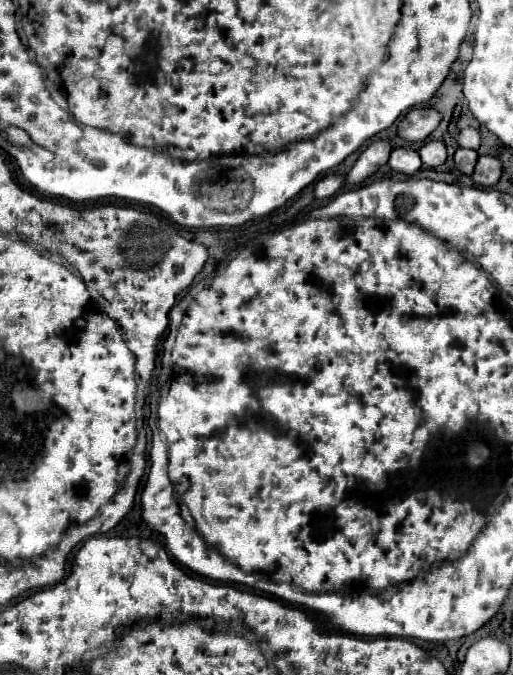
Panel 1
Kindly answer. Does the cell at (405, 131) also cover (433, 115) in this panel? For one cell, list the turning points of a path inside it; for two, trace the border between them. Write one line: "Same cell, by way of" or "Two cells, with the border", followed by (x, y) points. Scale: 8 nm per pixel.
Same cell, by way of (421, 131)

